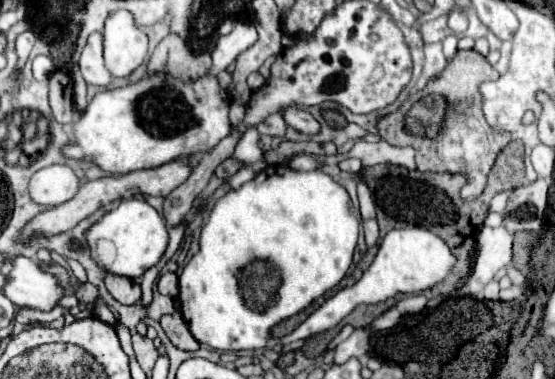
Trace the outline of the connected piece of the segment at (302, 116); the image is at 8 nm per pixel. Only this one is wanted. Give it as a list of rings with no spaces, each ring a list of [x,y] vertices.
[[[298,107],[284,109],[282,117],[284,117],[284,121],[286,121],[288,125],[292,125],[292,127],[294,127],[296,131],[300,131],[300,133],[314,135],[314,133],[320,131],[318,121],[316,121],[308,111],[304,111],[304,109],[298,109]]]

